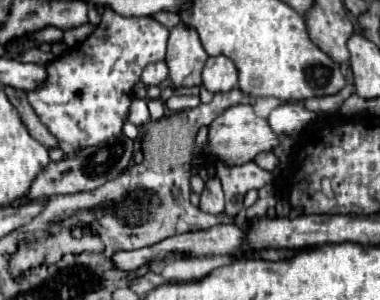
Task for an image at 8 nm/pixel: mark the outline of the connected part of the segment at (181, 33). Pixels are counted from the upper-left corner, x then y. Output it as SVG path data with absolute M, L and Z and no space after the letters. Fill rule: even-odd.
M180 22L170 30L166 64L170 70L170 80L176 88L190 88L202 84L202 68L208 60L194 28Z

